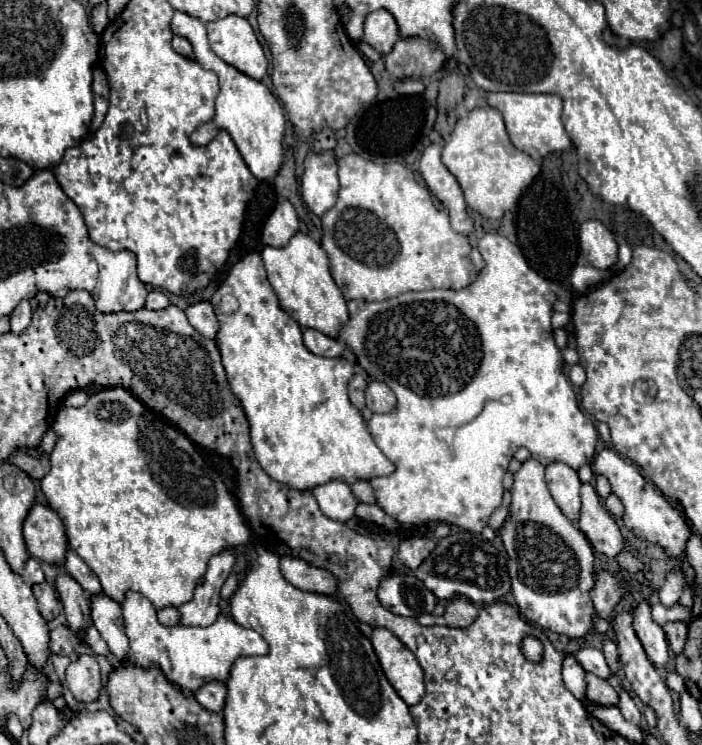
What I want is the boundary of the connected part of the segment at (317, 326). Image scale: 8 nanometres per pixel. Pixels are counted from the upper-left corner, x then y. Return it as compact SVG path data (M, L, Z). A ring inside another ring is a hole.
M298 232L290 238L288 246L262 250L262 260L268 272L268 280L280 300L280 308L290 314L302 328L320 330L330 338L338 338L342 326L348 322L346 300L332 280L328 256L320 244L316 244L308 234Z

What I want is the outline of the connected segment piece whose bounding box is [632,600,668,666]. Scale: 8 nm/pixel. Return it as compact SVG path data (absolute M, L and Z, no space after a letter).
M640 600L632 608L632 616L634 616L632 628L638 636L638 640L642 642L648 660L654 666L664 666L668 662L668 642L666 642L664 630L652 620L648 600Z

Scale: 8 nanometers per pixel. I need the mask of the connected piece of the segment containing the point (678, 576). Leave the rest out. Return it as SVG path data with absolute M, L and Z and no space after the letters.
M678 568L670 570L666 574L666 580L664 580L662 588L660 588L660 602L664 606L676 604L678 598L680 598L680 594L682 594L682 590L684 590L684 584L686 584L686 578L684 578L682 570L678 570Z

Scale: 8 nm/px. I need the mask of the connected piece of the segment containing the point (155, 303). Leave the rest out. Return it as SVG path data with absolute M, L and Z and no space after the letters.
M152 290L148 296L146 296L146 308L148 310L162 310L170 304L170 300L166 298L166 294L162 294L160 290Z

